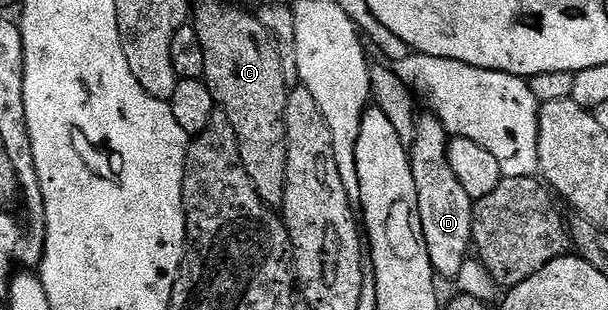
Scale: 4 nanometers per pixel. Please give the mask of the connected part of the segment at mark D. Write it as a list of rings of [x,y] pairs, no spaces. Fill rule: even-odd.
[[[426,114],[416,126],[416,138],[408,145],[412,178],[416,178],[416,198],[420,202],[420,222],[424,226],[424,242],[428,242],[428,258],[432,258],[435,273],[443,281],[453,281],[460,274],[460,266],[471,255],[472,218],[475,201],[460,186],[460,178],[448,162],[450,140],[438,117]]]

